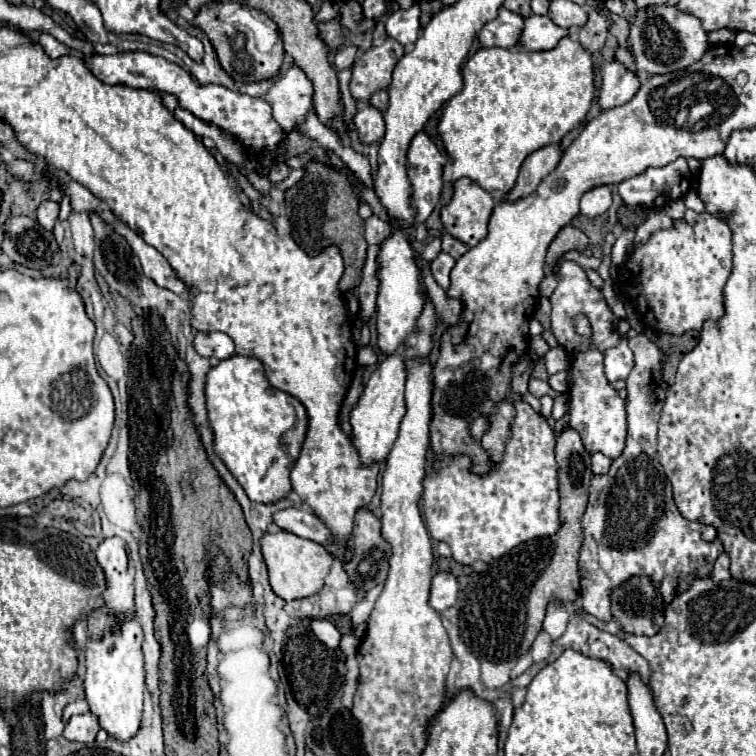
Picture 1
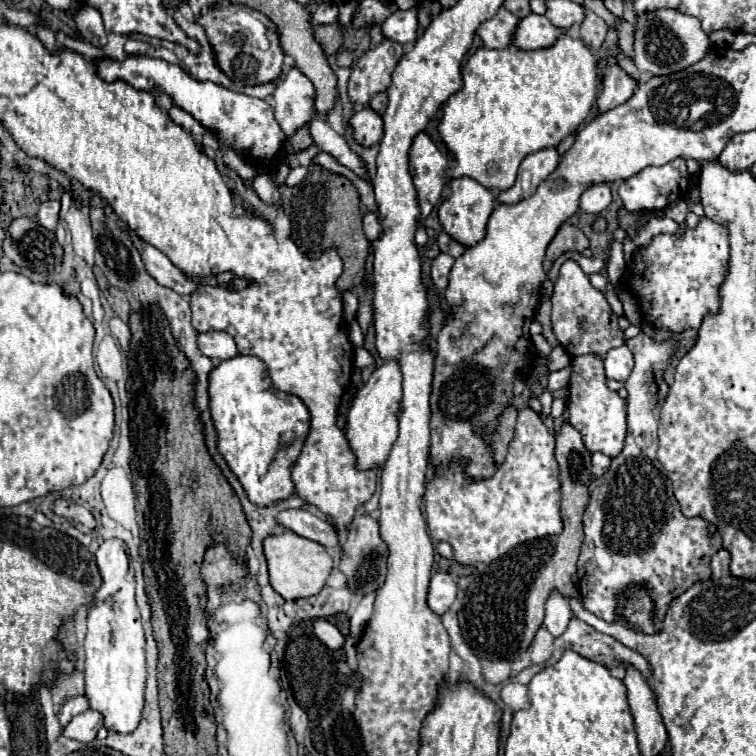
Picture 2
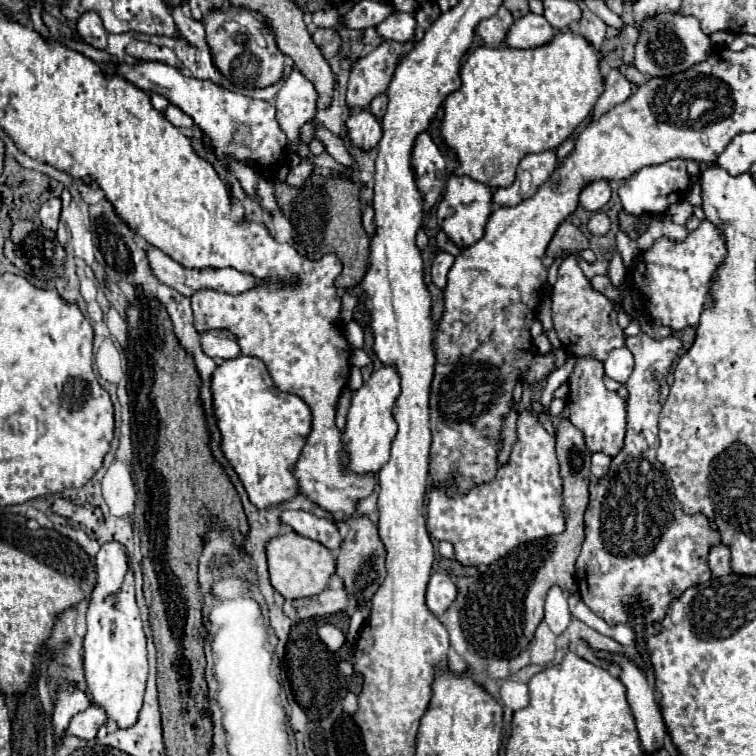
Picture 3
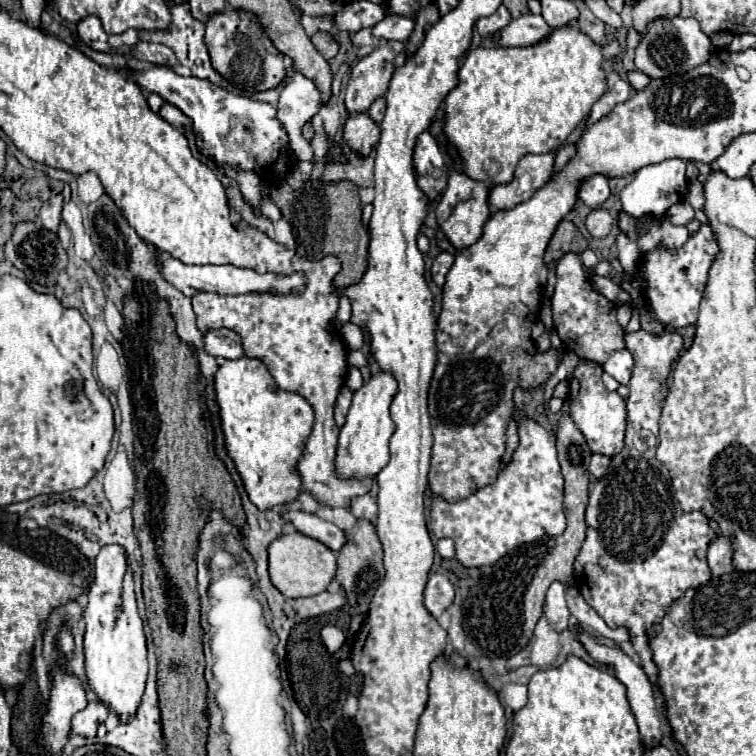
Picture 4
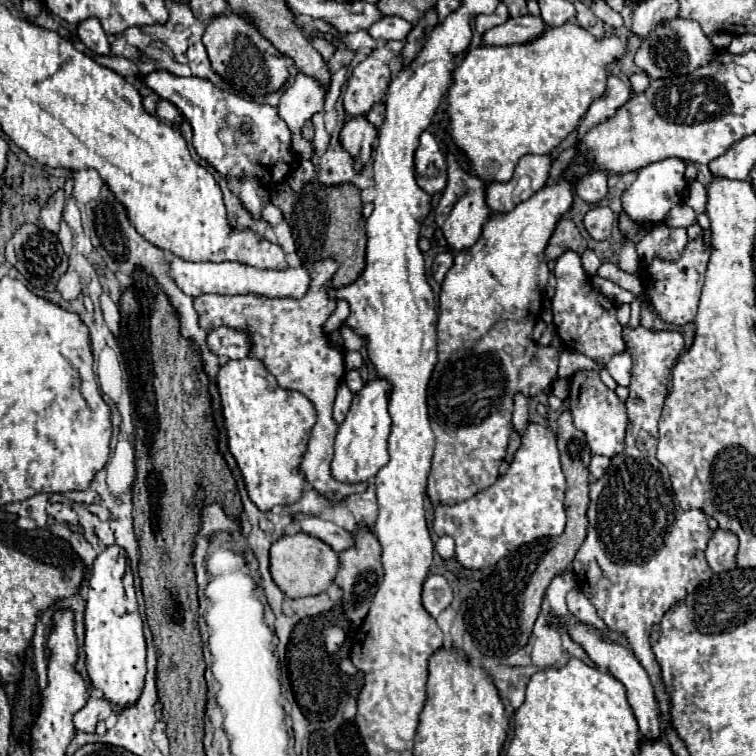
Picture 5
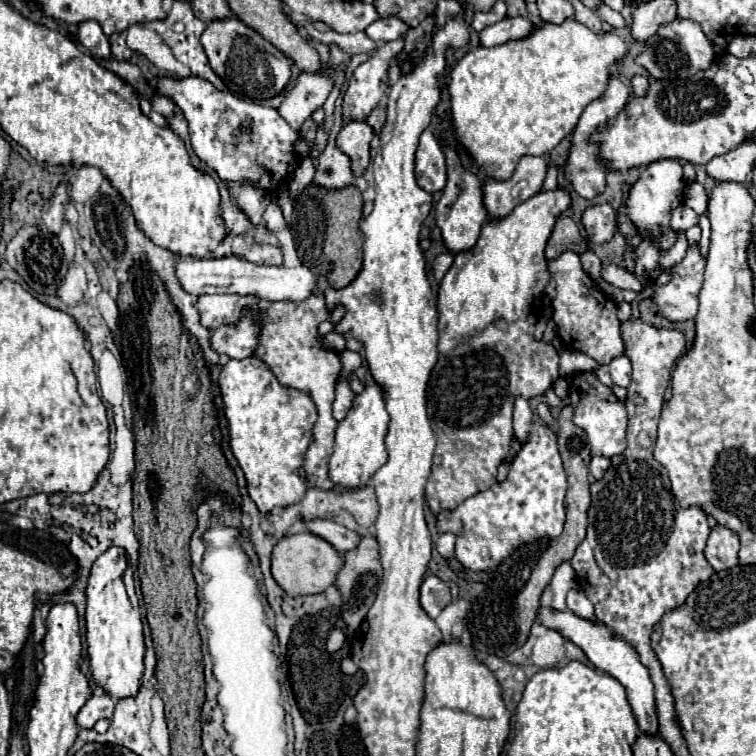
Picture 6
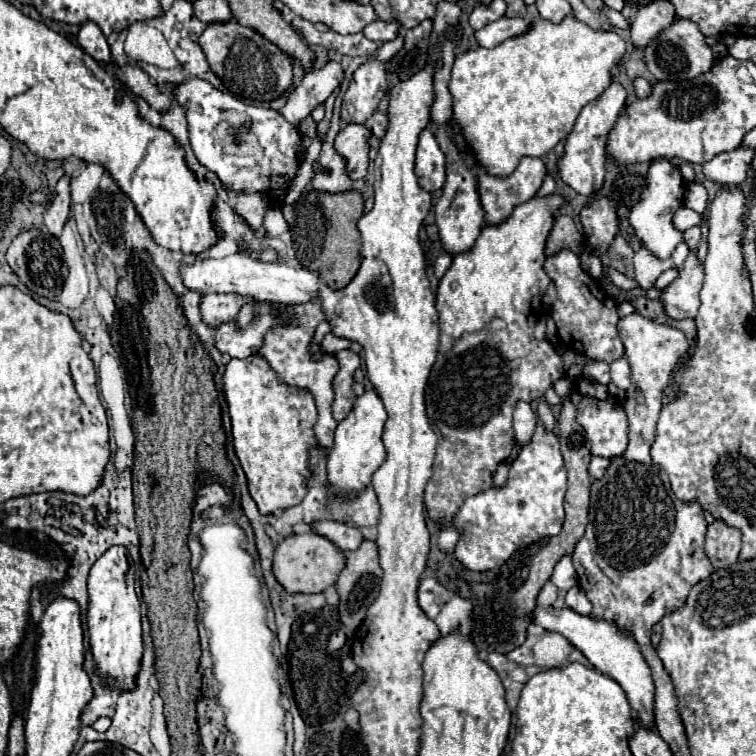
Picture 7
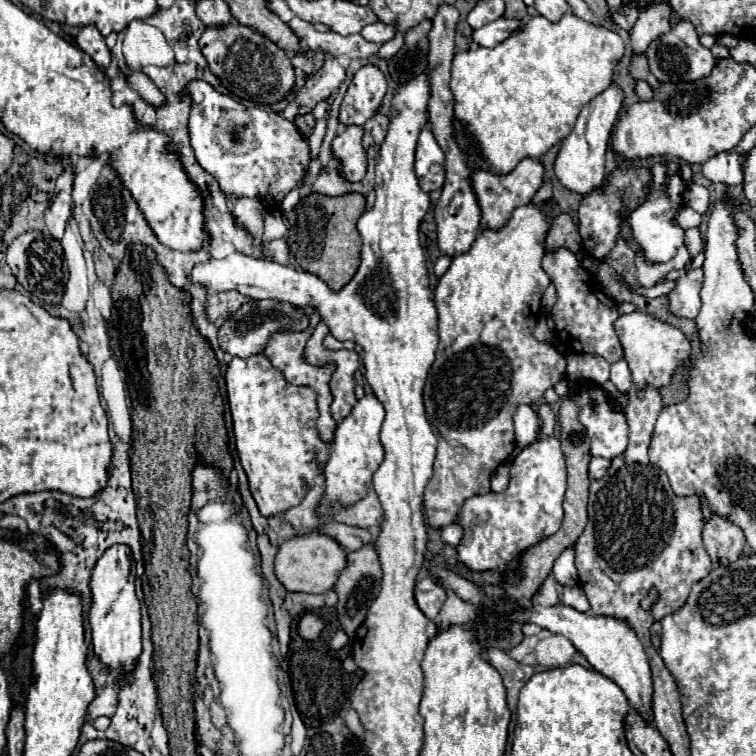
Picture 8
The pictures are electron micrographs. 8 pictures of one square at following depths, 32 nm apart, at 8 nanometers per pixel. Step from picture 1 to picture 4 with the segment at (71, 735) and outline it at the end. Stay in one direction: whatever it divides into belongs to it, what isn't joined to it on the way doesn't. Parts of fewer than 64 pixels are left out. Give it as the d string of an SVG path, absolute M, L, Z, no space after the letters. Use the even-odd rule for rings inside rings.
M90 700L88 706L72 718L72 732L82 734L86 738L92 738L92 736L96 736L98 724L104 722L108 718L108 714L110 714L110 710L104 702Z

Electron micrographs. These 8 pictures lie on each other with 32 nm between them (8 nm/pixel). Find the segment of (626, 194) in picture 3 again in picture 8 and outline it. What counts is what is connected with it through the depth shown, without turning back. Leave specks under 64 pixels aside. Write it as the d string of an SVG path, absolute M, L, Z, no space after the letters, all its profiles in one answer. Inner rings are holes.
M664 162L652 166L652 176L654 176L654 190L648 194L648 200L630 214L628 224L632 228L634 240L638 242L640 250L646 256L646 262L668 262L674 258L676 250L684 244L684 230L678 224L674 224L674 210L680 210L684 202L686 184L680 178L680 174L668 178ZM662 186L666 186L666 190L662 190Z

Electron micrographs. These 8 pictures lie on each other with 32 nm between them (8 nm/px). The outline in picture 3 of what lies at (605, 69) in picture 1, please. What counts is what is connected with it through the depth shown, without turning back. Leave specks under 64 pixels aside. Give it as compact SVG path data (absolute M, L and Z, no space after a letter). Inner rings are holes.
M612 68L606 74L606 90L598 98L598 102L592 110L592 120L598 120L602 114L612 110L616 104L626 102L630 98L630 94L632 94L632 84L628 82L628 78L624 74L620 74L616 68Z

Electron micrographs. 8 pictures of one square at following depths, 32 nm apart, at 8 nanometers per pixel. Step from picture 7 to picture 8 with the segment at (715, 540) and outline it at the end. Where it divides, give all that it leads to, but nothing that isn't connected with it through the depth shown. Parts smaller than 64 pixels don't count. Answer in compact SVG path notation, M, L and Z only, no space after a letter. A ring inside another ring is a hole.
M712 514L702 528L702 542L710 554L714 566L730 564L742 556L744 532L740 526L732 524L728 518Z

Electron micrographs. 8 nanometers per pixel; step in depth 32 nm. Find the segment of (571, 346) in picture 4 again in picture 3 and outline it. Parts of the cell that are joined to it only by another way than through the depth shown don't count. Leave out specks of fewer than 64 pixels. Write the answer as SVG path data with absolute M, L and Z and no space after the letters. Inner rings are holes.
M574 254L566 256L558 268L558 280L552 292L552 320L564 350L574 356L588 356L604 362L612 350L624 346L624 330L616 324L614 304L592 288Z

